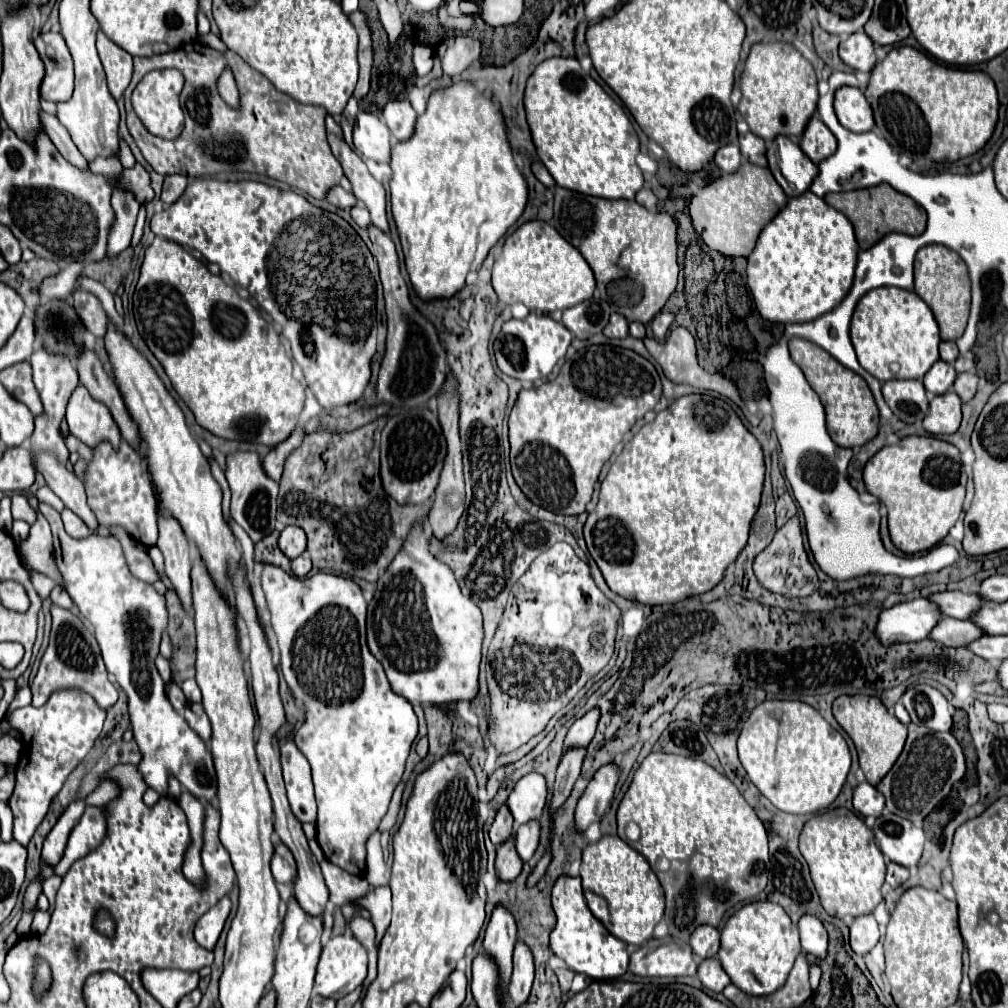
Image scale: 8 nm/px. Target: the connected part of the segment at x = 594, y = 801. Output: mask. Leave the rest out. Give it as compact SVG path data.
M603 765L595 777L591 779L591 783L587 785L585 793L581 795L577 809L575 809L575 827L585 833L585 829L591 823L599 823L603 813L607 811L613 791L615 791L615 783L617 783L617 767L615 765Z

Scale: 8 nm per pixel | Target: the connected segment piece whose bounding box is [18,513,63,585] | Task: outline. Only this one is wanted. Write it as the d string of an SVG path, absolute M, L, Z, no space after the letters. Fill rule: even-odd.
M39 513L39 521L36 521L29 532L29 539L23 541L18 546L21 549L21 555L25 557L27 565L35 571L45 573L47 577L51 577L57 585L63 585L61 573L53 561L53 545L51 545L51 529L49 523L41 517Z

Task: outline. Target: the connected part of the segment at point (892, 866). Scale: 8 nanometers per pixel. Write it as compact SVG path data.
M887 861L887 883L891 887L899 887L909 879L909 869L903 865L897 865L893 861Z

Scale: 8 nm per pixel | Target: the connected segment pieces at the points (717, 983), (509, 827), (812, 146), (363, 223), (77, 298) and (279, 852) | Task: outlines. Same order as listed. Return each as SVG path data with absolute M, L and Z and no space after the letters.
M717 959L701 961L697 977L701 979L703 987L707 987L707 989L711 989L715 993L721 993L731 983L729 977L727 977L727 973L723 971L723 967L721 967L721 963Z
M501 805L501 809L497 811L497 817L489 829L489 837L491 837L493 845L501 845L503 841L509 839L511 833L513 833L513 815L507 805Z
M811 117L811 121L807 123L807 127L805 127L803 135L801 135L799 147L803 149L803 153L813 163L819 163L825 157L829 157L829 155L835 153L837 141L835 141L833 133L829 133L829 129L817 117Z
M357 203L357 205L351 209L351 217L353 217L353 221L355 221L359 227L367 229L367 225L369 225L369 211L365 209L363 203Z
M77 289L75 295L73 295L73 305L75 305L79 317L83 319L85 327L95 337L105 337L107 325L109 325L109 317L107 317L101 301L93 293L87 293L83 289Z
M279 843L275 847L271 871L273 871L273 877L277 883L293 883L297 879L297 863L283 843Z

